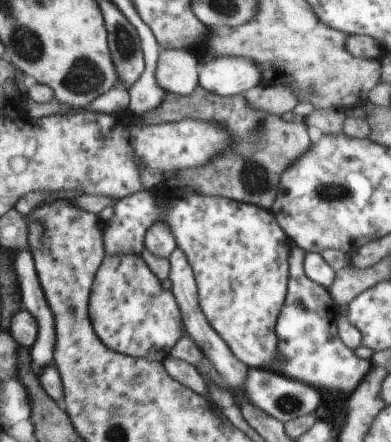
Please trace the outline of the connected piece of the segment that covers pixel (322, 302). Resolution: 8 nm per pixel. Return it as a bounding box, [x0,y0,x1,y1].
[267,244,372,394]

